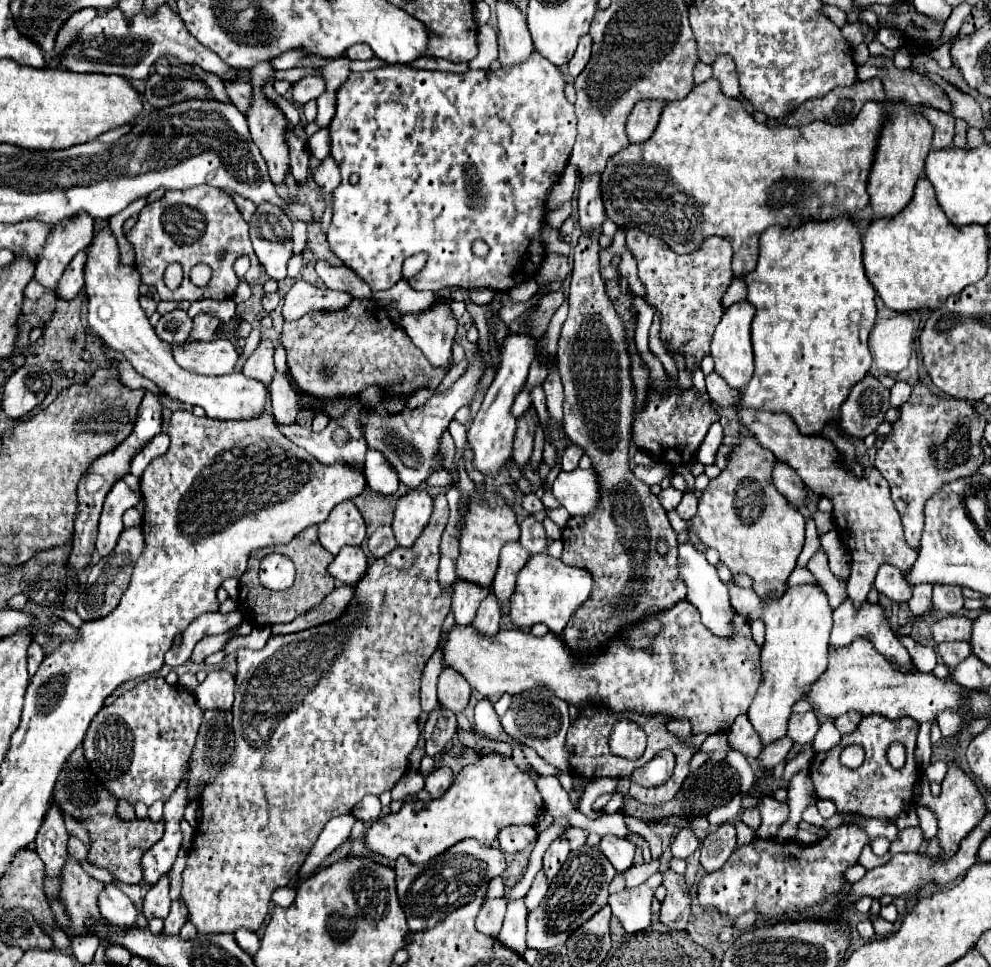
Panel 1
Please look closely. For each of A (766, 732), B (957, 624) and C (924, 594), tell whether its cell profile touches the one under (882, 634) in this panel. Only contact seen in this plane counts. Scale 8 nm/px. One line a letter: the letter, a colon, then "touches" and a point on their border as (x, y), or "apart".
A: touches (831, 629)
B: apart
C: apart

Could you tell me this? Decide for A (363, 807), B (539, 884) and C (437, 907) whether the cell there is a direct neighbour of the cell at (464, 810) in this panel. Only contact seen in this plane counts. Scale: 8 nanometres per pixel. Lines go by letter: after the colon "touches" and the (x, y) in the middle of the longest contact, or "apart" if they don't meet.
A: touches (377, 819)
B: apart
C: touches (411, 861)

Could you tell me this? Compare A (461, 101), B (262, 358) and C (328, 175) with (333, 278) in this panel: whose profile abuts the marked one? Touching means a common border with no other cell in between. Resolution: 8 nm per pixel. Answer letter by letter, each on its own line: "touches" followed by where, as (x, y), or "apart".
A: touches (358, 276)
B: apart
C: apart

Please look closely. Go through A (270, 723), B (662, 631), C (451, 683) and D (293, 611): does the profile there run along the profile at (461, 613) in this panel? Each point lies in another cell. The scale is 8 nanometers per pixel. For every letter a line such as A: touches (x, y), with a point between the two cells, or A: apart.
A: touches (451, 597)
B: touches (462, 625)
C: apart
D: apart

